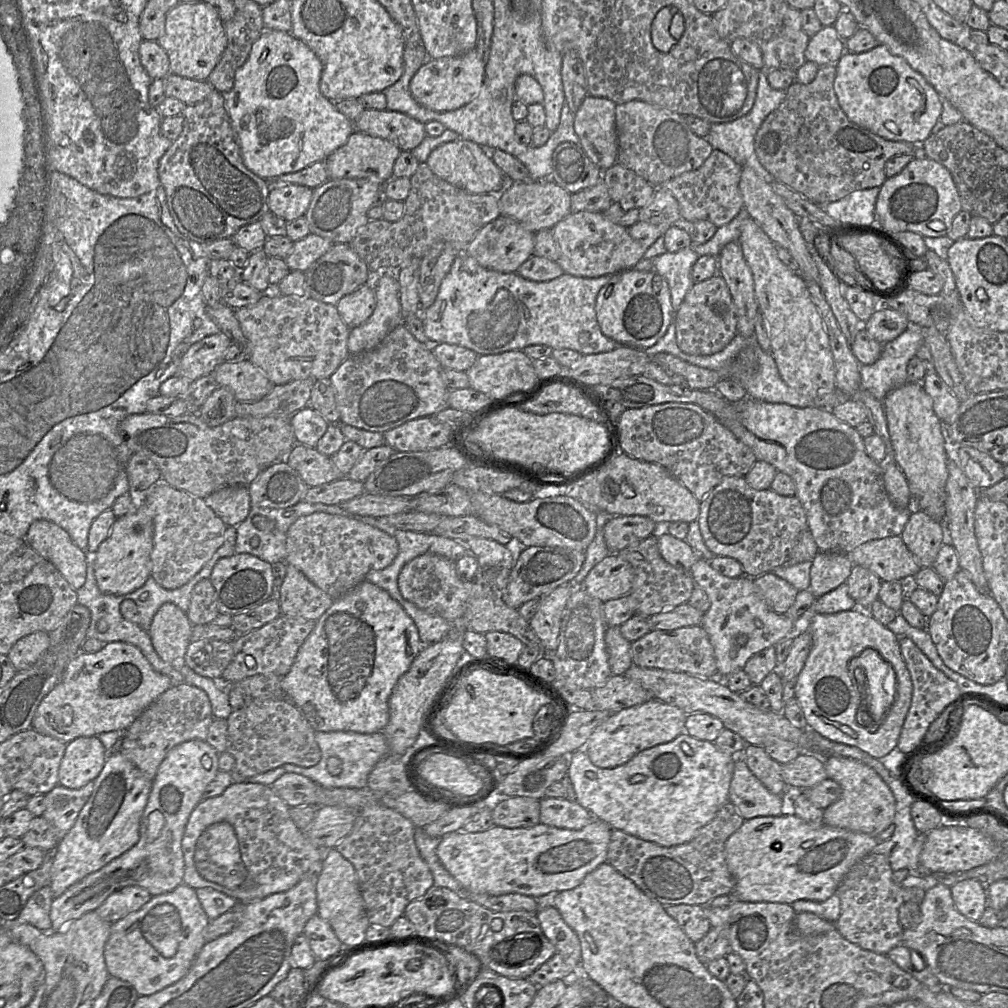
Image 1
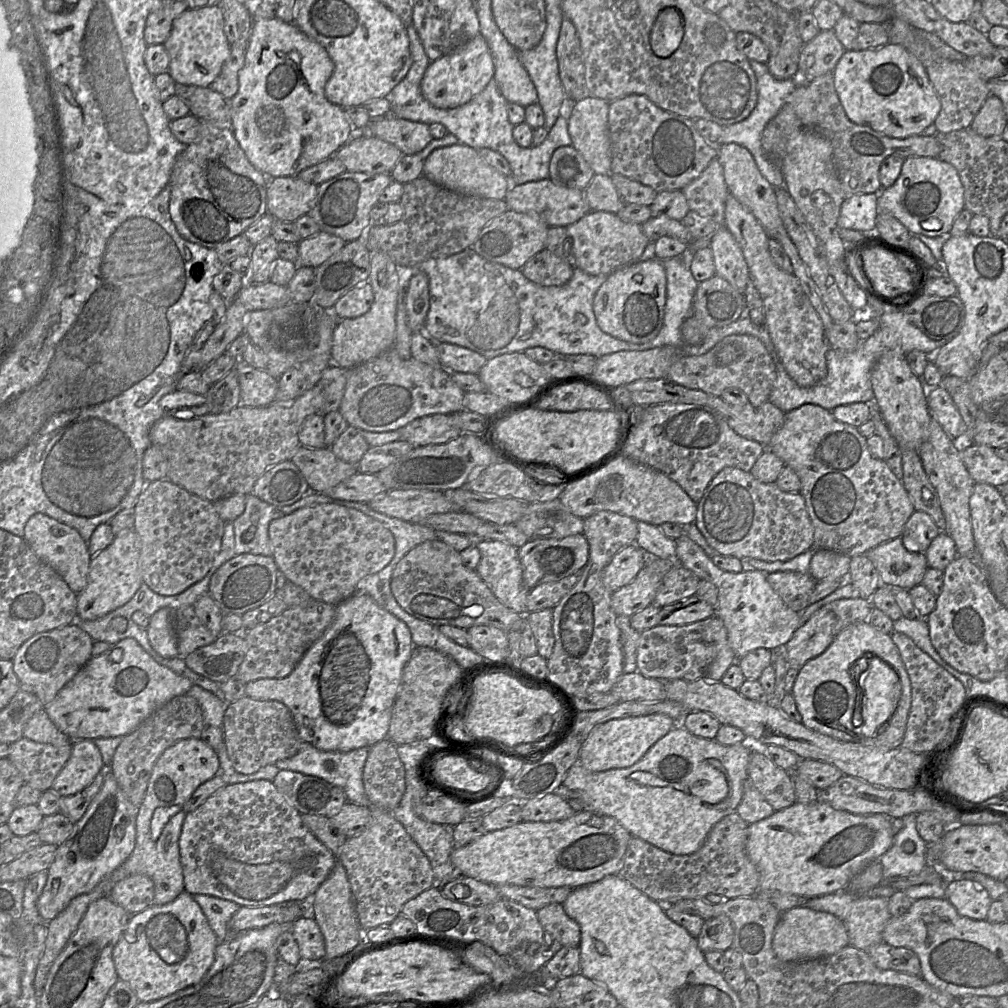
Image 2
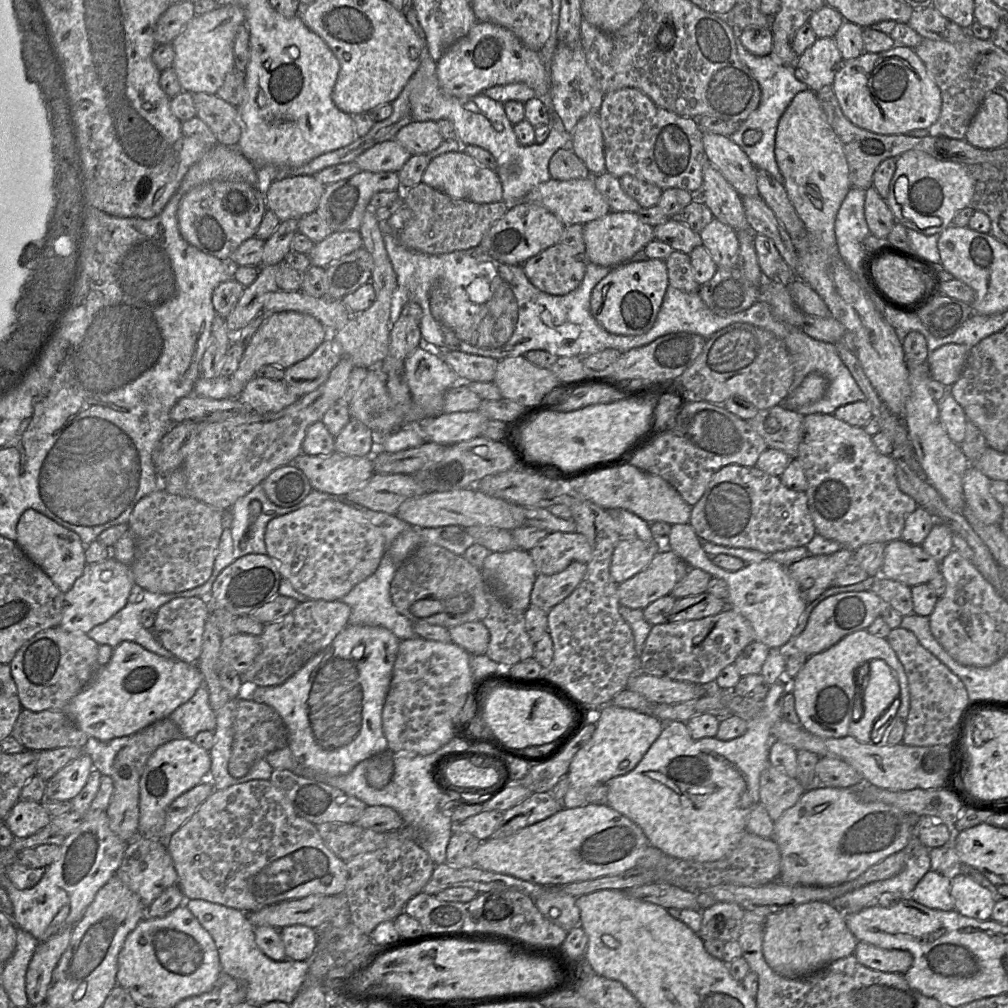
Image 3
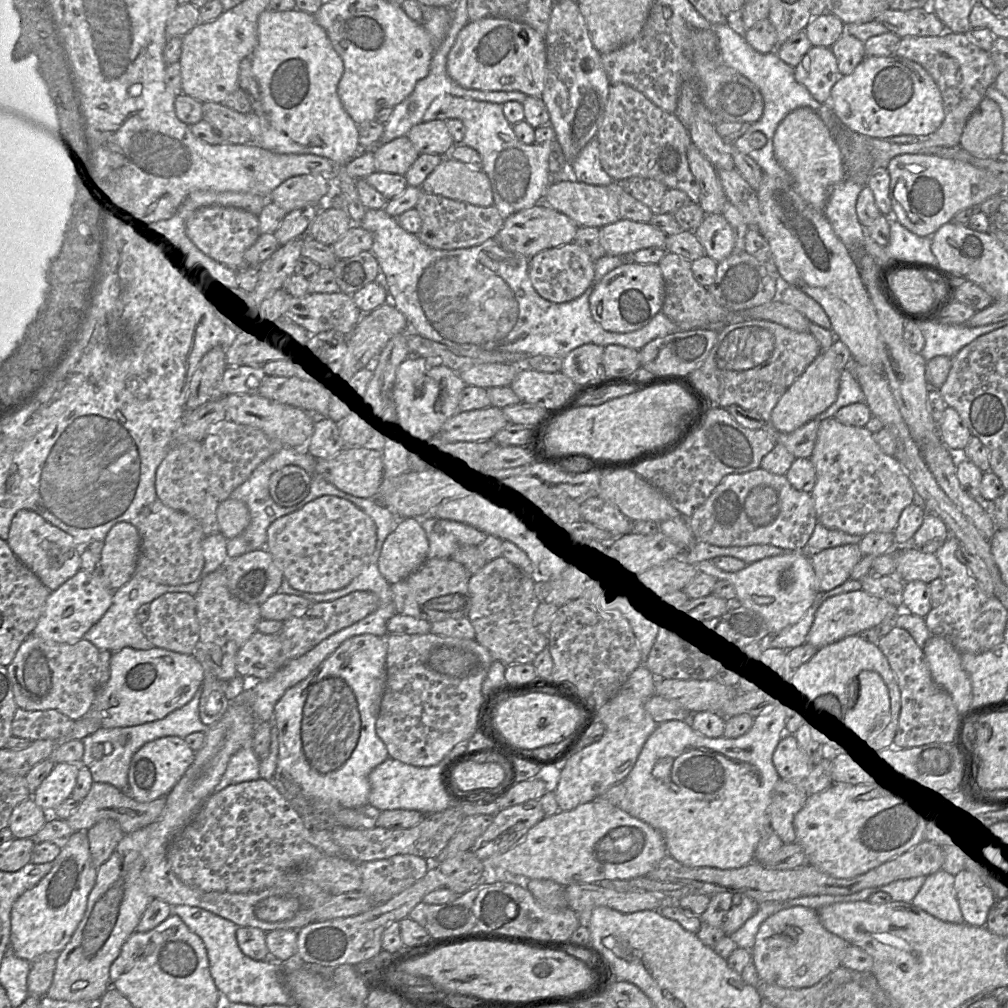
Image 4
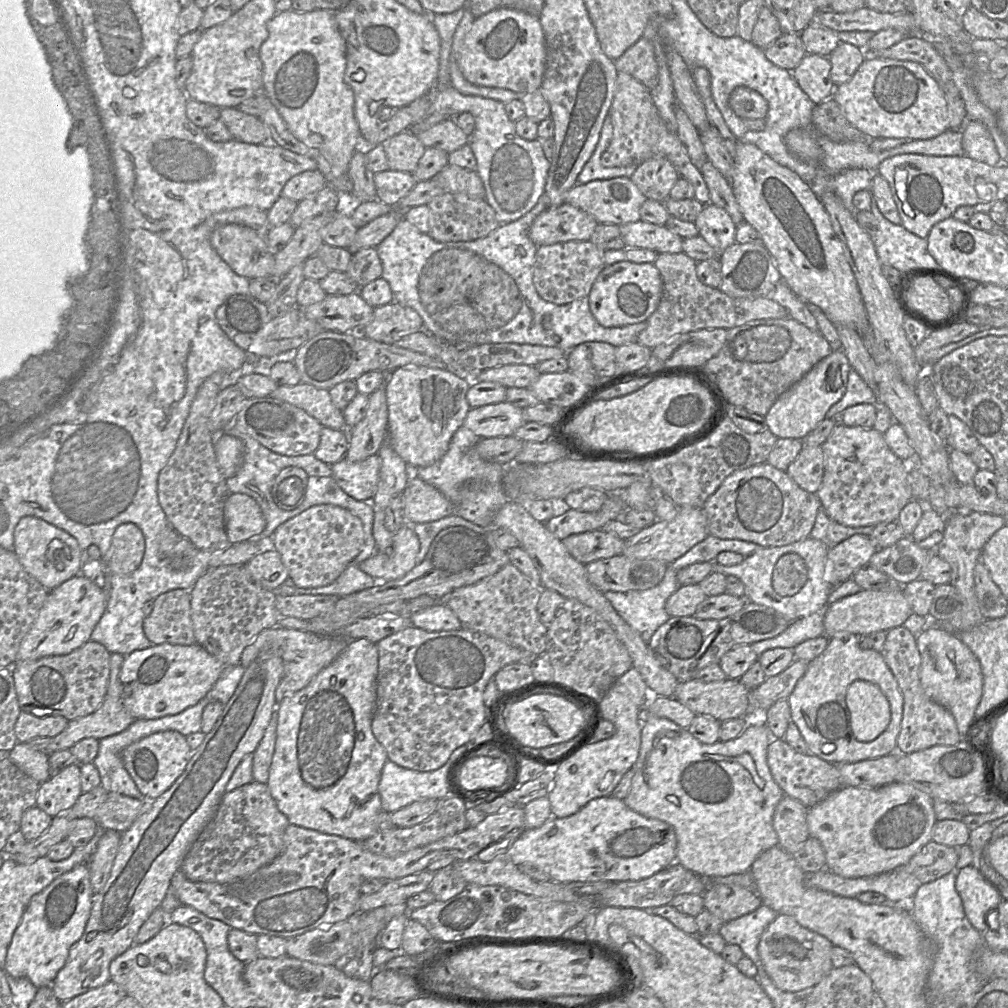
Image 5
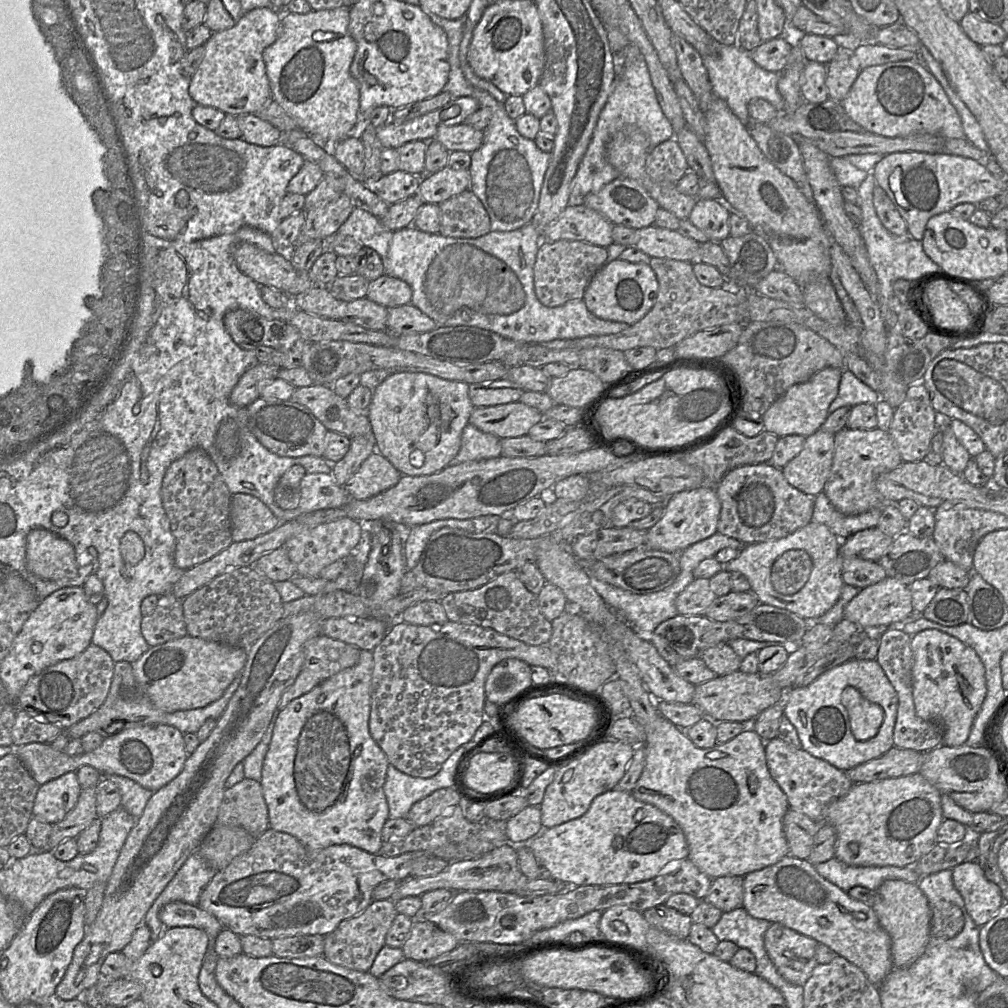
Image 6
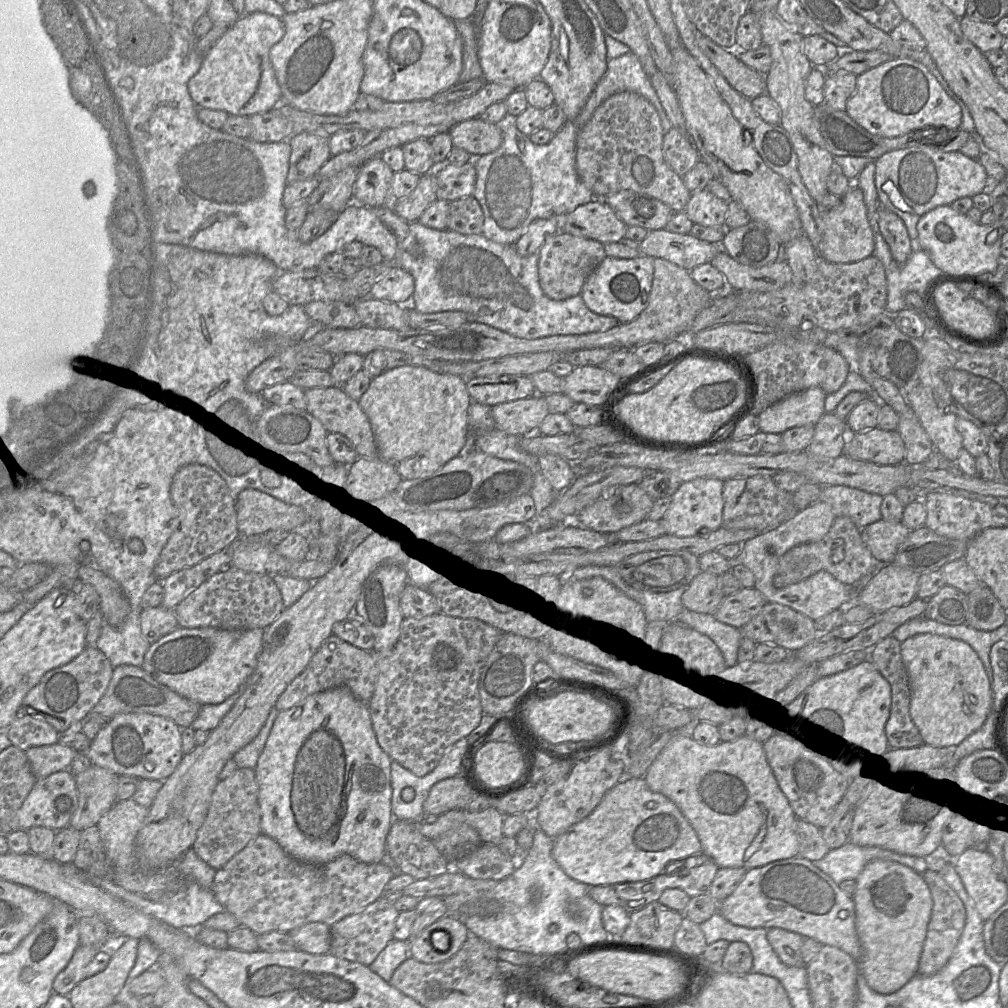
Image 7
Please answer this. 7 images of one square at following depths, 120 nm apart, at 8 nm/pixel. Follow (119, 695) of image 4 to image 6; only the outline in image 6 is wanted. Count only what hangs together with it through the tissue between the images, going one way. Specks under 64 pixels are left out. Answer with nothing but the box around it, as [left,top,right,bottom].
[131,635,248,713]

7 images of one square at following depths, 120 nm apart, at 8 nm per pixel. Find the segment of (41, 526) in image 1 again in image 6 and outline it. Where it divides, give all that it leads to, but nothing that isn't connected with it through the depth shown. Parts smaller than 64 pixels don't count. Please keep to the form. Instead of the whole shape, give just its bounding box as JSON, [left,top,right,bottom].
[26,528,79,580]

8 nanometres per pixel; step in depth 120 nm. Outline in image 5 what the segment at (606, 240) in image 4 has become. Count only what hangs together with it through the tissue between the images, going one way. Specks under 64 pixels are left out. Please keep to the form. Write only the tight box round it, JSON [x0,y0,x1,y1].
[619,221,683,253]

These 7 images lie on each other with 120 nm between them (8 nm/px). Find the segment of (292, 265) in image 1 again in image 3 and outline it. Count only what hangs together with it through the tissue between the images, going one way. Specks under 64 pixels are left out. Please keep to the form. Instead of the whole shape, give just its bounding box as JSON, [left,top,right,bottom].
[307,231,363,268]

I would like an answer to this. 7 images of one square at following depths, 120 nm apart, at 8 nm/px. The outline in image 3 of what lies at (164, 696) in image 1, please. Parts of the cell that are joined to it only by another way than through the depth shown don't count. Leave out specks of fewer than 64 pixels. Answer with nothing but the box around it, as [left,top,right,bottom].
[106,717,181,842]

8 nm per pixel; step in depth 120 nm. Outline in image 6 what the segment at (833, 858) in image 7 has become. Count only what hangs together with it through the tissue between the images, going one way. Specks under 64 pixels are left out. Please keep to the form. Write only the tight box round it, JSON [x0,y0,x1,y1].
[814,857,921,892]

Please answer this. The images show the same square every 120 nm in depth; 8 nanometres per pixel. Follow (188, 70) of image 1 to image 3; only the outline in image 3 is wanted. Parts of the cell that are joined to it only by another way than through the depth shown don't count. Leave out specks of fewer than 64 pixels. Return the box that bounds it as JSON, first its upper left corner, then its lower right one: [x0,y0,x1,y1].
[172,4,245,94]

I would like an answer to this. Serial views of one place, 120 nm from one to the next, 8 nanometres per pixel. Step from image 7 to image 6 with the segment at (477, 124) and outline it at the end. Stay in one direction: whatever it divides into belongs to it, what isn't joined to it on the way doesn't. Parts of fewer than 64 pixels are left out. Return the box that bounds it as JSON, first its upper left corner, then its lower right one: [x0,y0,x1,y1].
[434,123,484,154]

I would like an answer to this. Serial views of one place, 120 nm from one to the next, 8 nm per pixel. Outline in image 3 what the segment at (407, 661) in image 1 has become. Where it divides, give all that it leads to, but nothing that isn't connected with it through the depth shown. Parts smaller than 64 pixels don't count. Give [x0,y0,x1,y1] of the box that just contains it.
[251,626,400,776]

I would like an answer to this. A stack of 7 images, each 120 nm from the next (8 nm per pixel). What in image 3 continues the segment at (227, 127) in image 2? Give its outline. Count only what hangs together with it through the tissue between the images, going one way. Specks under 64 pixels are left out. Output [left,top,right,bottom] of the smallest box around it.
[177,180,267,261]

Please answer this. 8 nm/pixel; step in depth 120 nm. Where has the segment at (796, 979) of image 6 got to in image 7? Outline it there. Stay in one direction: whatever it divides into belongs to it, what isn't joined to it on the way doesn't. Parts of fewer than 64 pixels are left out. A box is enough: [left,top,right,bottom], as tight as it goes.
[766,928,804,966]

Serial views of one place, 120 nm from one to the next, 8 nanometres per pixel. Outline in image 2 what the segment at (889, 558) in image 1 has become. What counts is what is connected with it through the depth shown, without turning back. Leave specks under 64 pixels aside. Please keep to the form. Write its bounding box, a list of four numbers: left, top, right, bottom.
[866,537,929,590]

